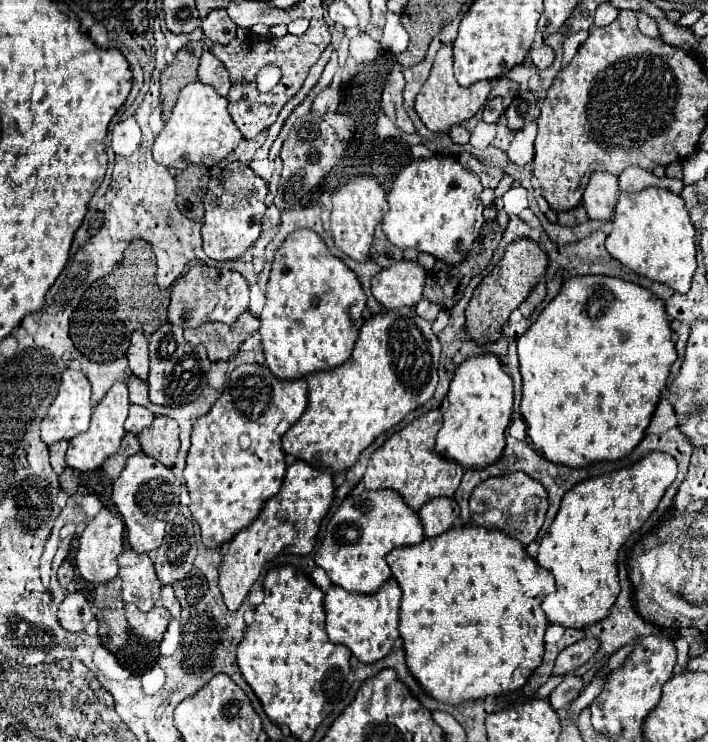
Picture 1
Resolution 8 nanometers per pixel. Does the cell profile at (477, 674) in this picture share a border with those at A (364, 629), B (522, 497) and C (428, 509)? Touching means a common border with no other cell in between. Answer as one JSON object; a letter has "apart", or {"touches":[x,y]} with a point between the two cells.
{"A":{"touches":[399,604]},"B":{"touches":[501,531]},"C":{"touches":[439,534]}}

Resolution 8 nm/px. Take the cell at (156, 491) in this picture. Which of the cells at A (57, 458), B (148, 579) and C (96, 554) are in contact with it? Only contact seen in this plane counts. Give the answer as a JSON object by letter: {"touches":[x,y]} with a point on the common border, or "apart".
{"A":"apart","B":{"touches":[137,551]},"C":{"touches":[124,526]}}

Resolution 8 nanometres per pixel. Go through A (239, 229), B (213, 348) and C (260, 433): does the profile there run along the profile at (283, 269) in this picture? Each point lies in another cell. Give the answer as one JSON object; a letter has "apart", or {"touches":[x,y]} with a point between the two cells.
{"A":"apart","B":{"touches":[259,325]},"C":{"touches":[281,377]}}

